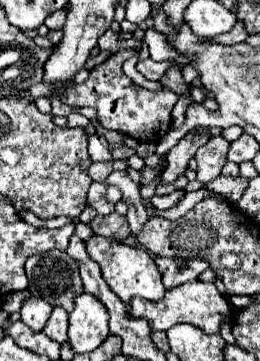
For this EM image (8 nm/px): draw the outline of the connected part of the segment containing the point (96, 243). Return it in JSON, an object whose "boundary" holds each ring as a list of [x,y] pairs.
{"boundary":[[[91,235],[85,241],[85,249],[89,253],[89,257],[99,263],[101,267],[101,275],[105,279],[105,283],[109,285],[109,289],[123,301],[131,301],[131,297],[143,297],[149,301],[159,301],[165,295],[165,287],[161,283],[161,273],[153,261],[153,257],[137,247],[125,245],[125,243],[117,243],[111,239],[105,239],[101,235]]]}

